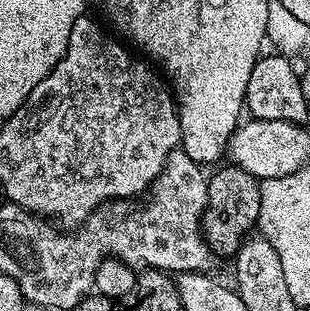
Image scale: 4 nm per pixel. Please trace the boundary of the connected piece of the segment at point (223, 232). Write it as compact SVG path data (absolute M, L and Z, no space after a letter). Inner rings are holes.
M235 165L222 166L218 167L220 170L215 175L212 173L207 179L207 207L203 213L201 229L204 240L216 255L234 256L239 250L239 245L242 244L244 238L248 237L249 231L259 221L261 212L260 179Z

